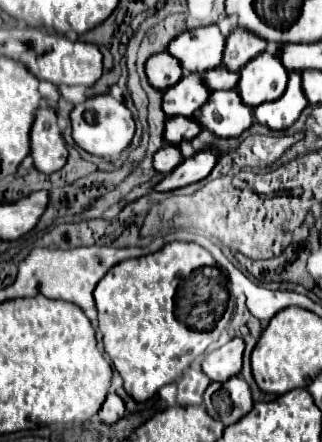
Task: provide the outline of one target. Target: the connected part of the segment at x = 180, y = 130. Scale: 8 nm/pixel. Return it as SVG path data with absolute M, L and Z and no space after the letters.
M172 117L164 127L164 141L170 145L180 145L182 141L192 141L200 133L198 123L186 117Z

